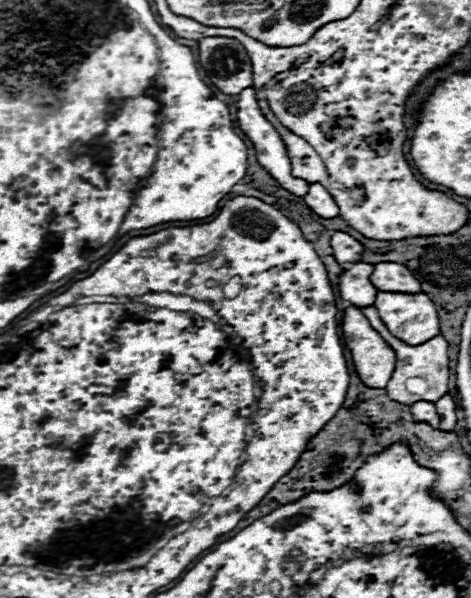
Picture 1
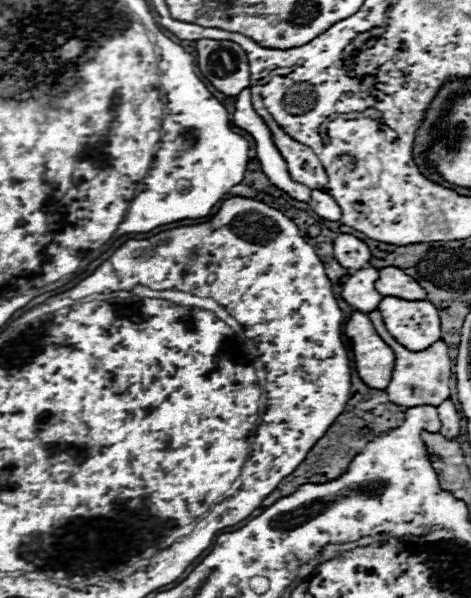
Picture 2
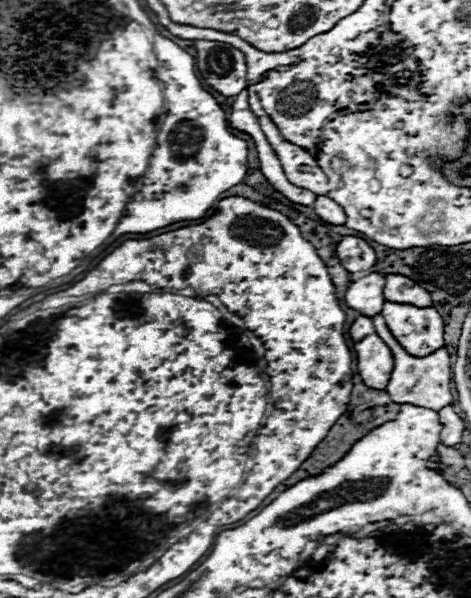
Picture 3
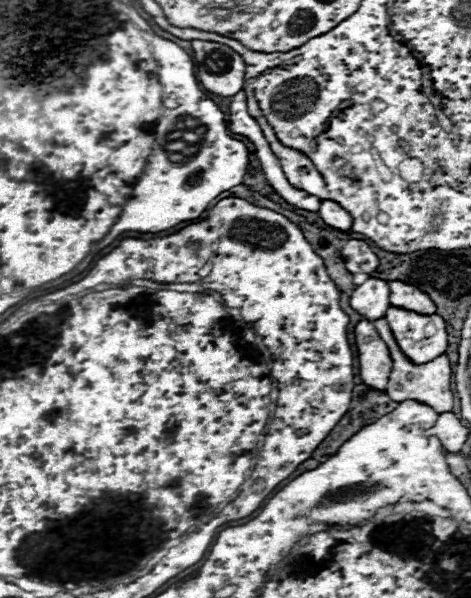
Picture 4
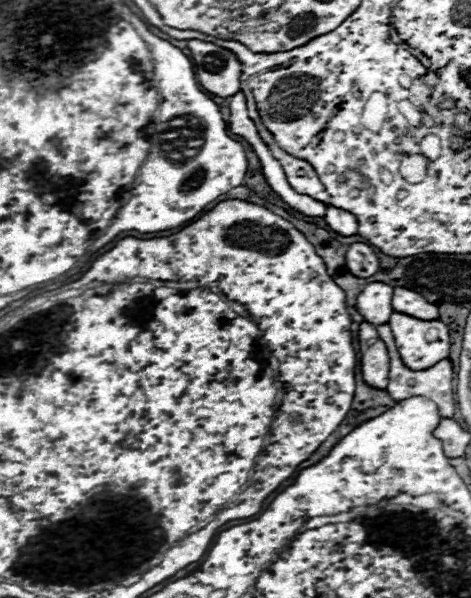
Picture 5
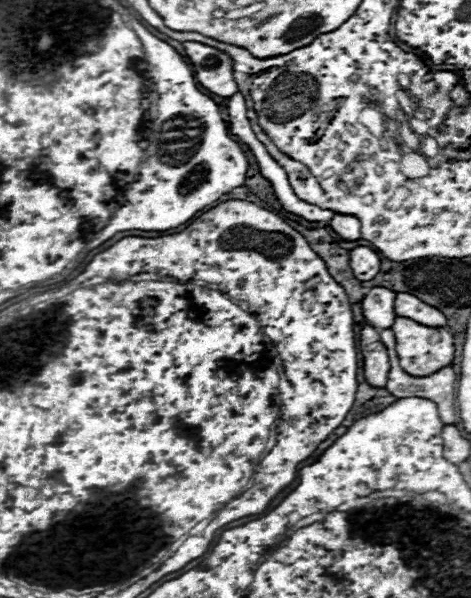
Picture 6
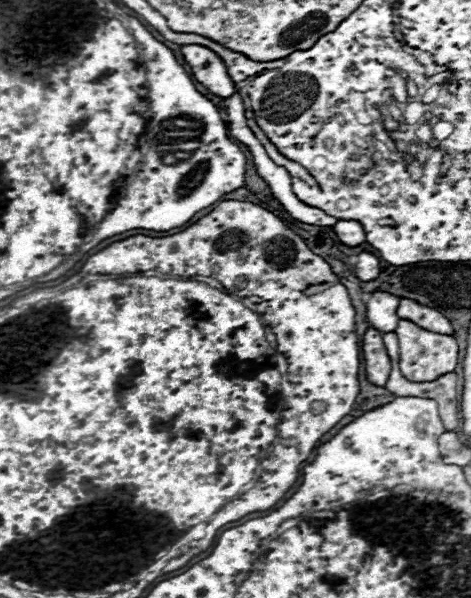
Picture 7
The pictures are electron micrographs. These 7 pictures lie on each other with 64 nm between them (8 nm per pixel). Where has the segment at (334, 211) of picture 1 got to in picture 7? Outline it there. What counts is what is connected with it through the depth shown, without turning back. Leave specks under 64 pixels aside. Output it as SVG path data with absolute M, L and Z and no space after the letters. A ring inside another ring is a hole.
M338 220L338 224L334 224L334 232L336 232L338 240L346 246L358 246L358 244L366 242L364 228L356 220L352 220L352 222L350 220Z

